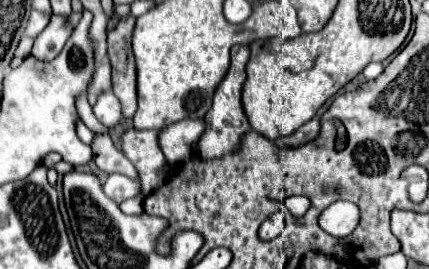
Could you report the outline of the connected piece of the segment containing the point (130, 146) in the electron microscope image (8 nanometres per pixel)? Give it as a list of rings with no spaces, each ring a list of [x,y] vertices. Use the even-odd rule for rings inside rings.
[[[127,129],[121,135],[121,151],[125,157],[135,165],[141,177],[143,195],[149,195],[151,191],[159,189],[165,181],[165,155],[159,151],[157,143],[157,131],[137,131]]]

